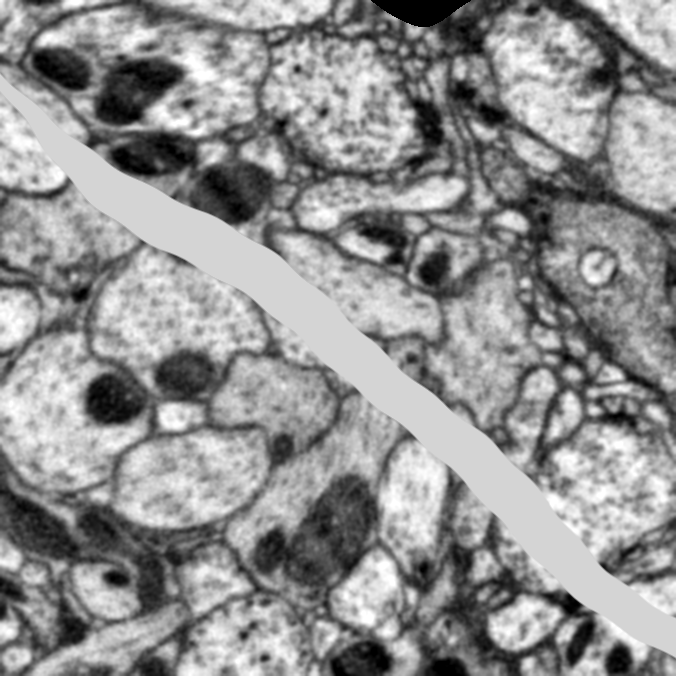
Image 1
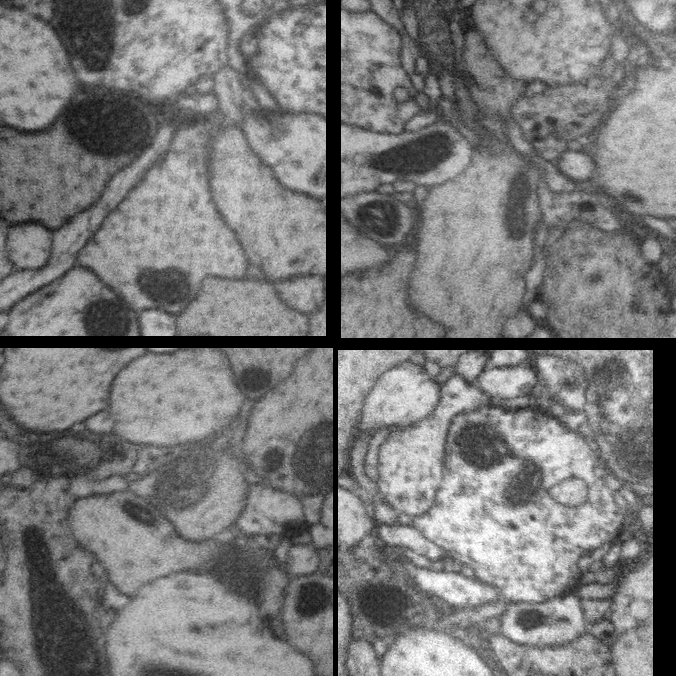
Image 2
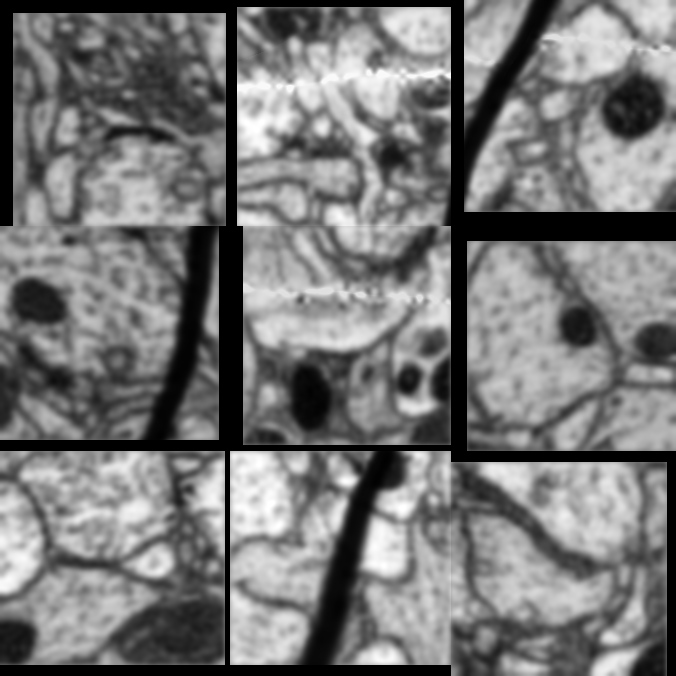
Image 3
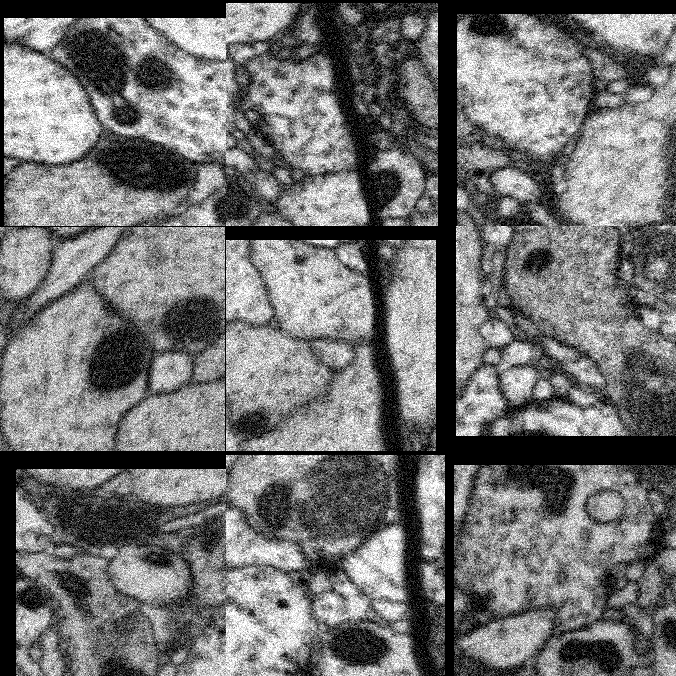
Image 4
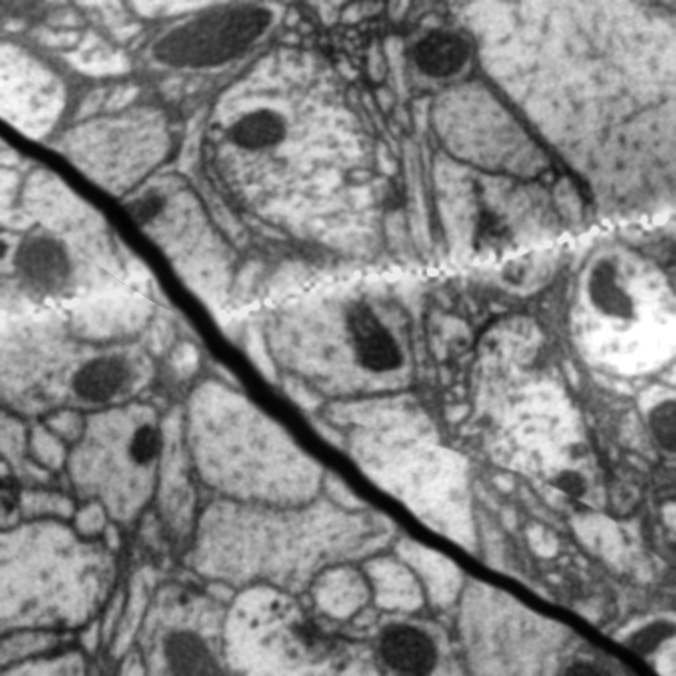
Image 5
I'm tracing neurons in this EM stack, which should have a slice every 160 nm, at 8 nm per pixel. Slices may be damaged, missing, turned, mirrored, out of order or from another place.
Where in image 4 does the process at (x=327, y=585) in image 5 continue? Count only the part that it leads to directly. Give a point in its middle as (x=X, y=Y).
(x=394, y=567)

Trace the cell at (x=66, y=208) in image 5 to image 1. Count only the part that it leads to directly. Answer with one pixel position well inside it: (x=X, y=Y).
(x=60, y=423)

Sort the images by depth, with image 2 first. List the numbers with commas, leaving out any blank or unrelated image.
2, 4, 1, 3, 5

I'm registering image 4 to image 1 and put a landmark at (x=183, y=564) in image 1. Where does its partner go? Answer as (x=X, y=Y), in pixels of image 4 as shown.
(x=200, y=539)

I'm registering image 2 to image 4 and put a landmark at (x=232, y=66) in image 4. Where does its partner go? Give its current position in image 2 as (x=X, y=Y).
(x=231, y=0)

